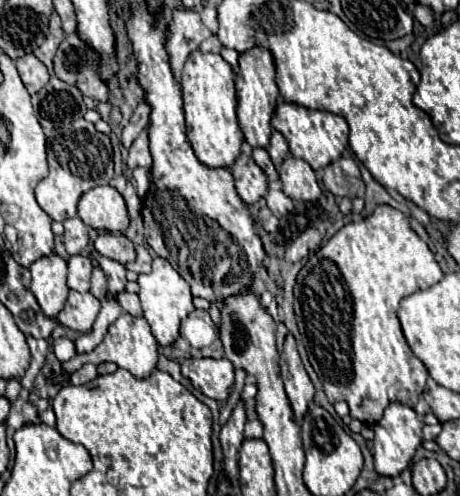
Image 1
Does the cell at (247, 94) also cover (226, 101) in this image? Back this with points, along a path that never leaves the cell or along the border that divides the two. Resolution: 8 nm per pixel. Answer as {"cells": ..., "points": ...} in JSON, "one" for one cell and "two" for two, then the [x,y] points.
{"cells":"two","points":[[236,76],[236,114],[238,126],[240,127],[240,130],[242,131],[245,140]]}

